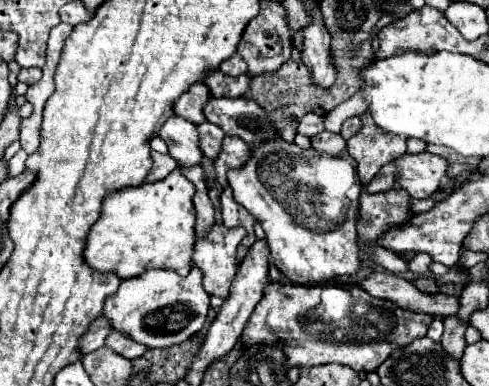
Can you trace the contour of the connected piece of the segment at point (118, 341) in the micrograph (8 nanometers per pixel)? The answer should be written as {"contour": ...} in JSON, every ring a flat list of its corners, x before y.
{"contour":[[115,331,109,333,109,337,105,339,105,345,107,345,109,349,113,349,115,353,127,357,127,359,137,359,137,357,141,357,141,355,147,351,145,345,135,343,135,341,131,341,129,337,125,337,125,335,121,335,121,333,115,333]]}

